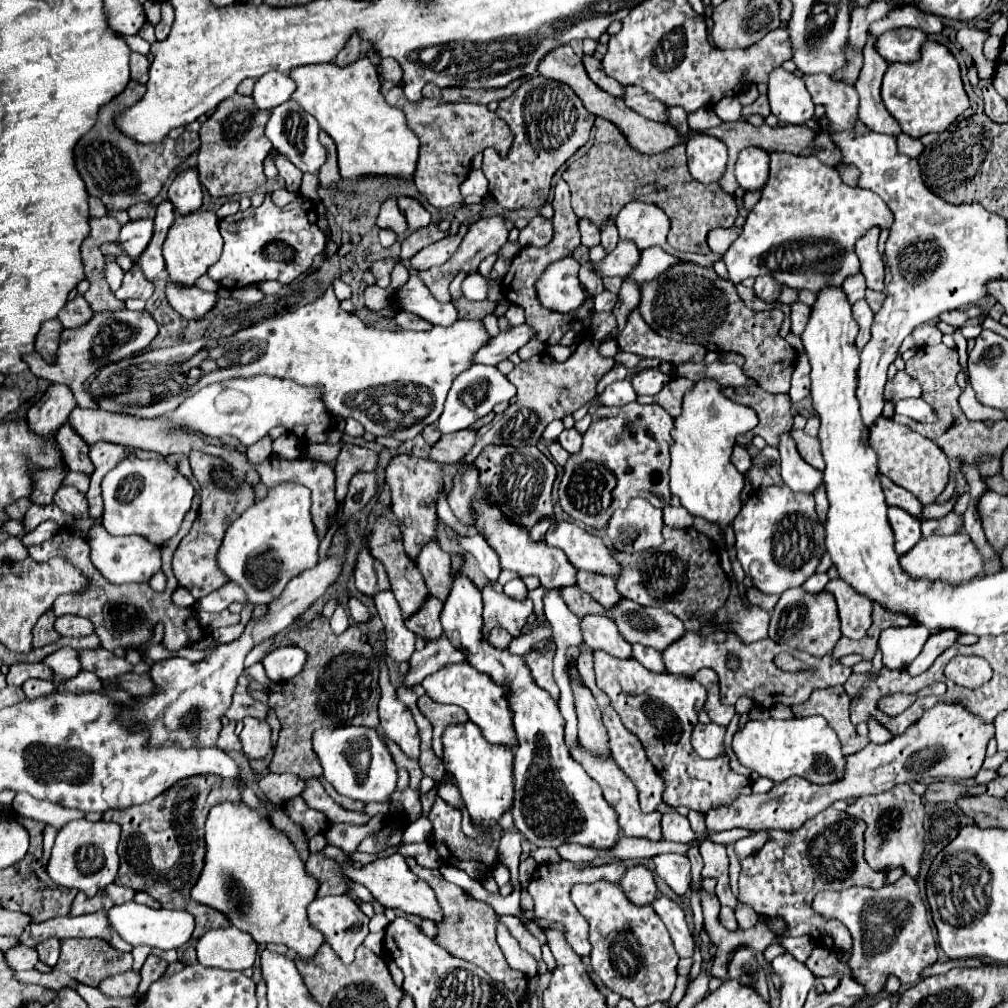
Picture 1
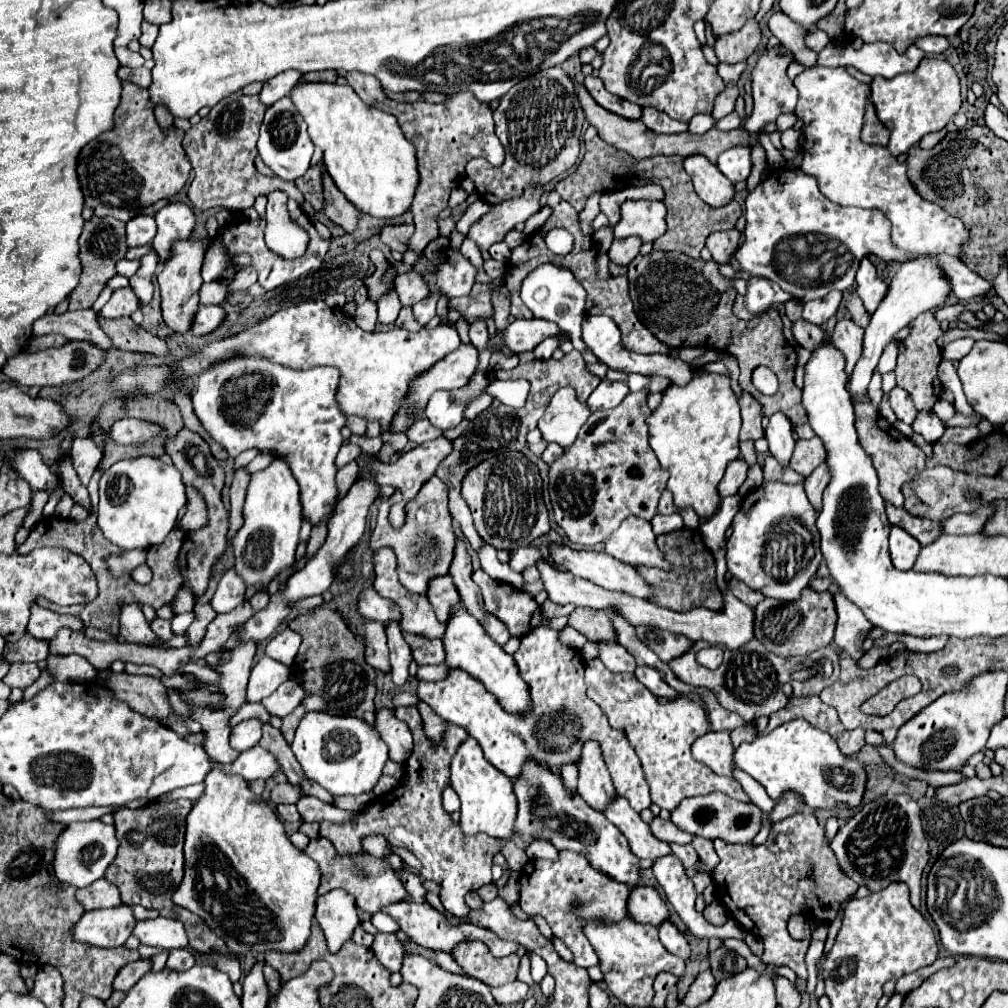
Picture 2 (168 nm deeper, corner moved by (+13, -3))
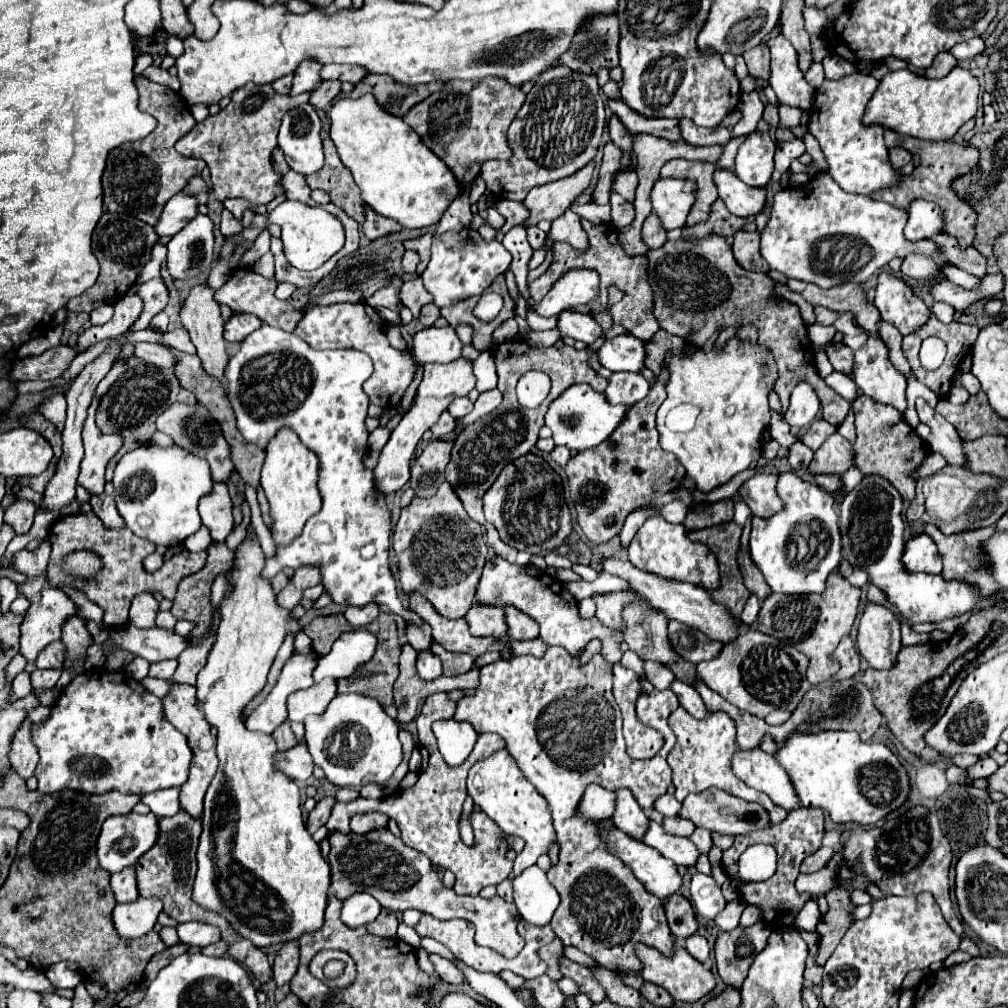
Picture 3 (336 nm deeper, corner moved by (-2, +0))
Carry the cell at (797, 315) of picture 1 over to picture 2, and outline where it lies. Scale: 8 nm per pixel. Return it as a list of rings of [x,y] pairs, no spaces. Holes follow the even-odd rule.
[[[798,320],[798,322],[794,322],[792,332],[794,332],[798,344],[804,346],[806,350],[810,350],[810,352],[816,350],[818,346],[822,346],[822,344],[826,342],[826,340],[824,340],[824,338],[826,338],[824,330],[822,330],[820,326],[814,326],[814,324],[806,322],[806,320]]]

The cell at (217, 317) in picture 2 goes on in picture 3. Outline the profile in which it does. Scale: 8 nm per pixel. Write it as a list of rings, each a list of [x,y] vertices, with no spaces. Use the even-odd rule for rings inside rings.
[[[231,315],[225,321],[225,331],[223,337],[225,341],[243,341],[251,331],[261,327],[261,319],[257,315]]]

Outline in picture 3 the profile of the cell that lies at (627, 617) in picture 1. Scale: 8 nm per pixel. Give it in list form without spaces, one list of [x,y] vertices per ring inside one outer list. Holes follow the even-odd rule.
[[[669,621],[669,643],[689,663],[699,663],[717,657],[723,643],[711,641],[711,637],[695,631],[679,621]]]

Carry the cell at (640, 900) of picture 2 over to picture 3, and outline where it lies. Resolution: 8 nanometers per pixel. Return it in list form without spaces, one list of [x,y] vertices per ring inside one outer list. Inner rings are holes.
[[[671,895],[665,899],[665,915],[671,933],[677,939],[685,939],[697,931],[697,921],[691,903],[683,895]]]

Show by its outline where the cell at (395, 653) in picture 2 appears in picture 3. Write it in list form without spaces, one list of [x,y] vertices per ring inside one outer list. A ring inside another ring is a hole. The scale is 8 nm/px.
[[[423,651],[417,655],[417,673],[423,681],[431,681],[441,675],[441,661],[431,651]]]

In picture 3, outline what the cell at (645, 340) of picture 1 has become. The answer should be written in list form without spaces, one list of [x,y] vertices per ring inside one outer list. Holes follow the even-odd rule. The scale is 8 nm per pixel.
[[[581,219],[581,225],[585,227],[585,231],[589,235],[589,249],[585,253],[581,253],[581,251],[575,251],[573,247],[569,247],[567,243],[555,243],[553,245],[553,263],[549,265],[549,269],[539,279],[535,279],[529,285],[531,299],[539,301],[549,291],[553,281],[559,279],[559,275],[571,267],[595,269],[601,277],[601,295],[597,301],[589,303],[589,307],[587,307],[589,313],[597,315],[597,313],[605,311],[613,317],[613,323],[625,327],[635,337],[649,341],[659,331],[659,323],[653,317],[653,293],[651,293],[651,287],[647,283],[647,259],[645,257],[627,257],[619,245],[619,241],[617,241],[617,229],[613,231],[611,225],[609,227],[607,225],[595,225],[595,223],[589,223],[587,219]],[[611,285],[615,285],[623,291],[623,299],[615,305],[609,305],[609,299],[607,299],[607,289]]]

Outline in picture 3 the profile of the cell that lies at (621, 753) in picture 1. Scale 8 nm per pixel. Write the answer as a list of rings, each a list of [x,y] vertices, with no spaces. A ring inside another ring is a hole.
[[[547,647],[543,657],[533,655],[514,656],[511,661],[495,661],[489,665],[483,665],[479,669],[479,685],[475,687],[473,695],[465,695],[457,701],[455,719],[457,721],[469,721],[477,733],[493,731],[503,737],[507,751],[513,755],[517,767],[523,771],[527,781],[535,785],[535,789],[547,799],[549,809],[553,813],[553,827],[557,831],[557,843],[561,847],[559,861],[547,871],[549,883],[557,889],[561,903],[555,909],[555,915],[551,919],[551,927],[555,935],[563,941],[563,945],[575,945],[579,951],[593,957],[603,967],[621,973],[621,971],[639,971],[641,963],[635,957],[633,945],[645,943],[651,945],[665,955],[671,953],[671,931],[667,927],[667,919],[663,913],[663,901],[639,883],[639,879],[613,855],[607,853],[605,845],[597,837],[597,827],[591,819],[575,819],[575,809],[581,801],[581,795],[589,783],[597,783],[605,789],[629,789],[637,803],[649,811],[653,811],[655,801],[665,795],[667,787],[671,785],[671,767],[667,765],[665,757],[675,745],[675,735],[667,725],[667,717],[679,707],[679,699],[673,695],[673,691],[659,691],[643,697],[645,709],[641,715],[653,715],[653,729],[657,729],[663,735],[663,747],[659,753],[651,759],[631,759],[625,751],[625,741],[621,735],[621,713],[619,707],[611,695],[613,675],[611,665],[597,653],[593,655],[585,665],[581,663],[583,653],[571,655],[563,647]],[[559,699],[559,715],[555,713],[555,701]],[[649,705],[653,709],[649,709]],[[547,713],[547,725],[541,725],[541,717]]]

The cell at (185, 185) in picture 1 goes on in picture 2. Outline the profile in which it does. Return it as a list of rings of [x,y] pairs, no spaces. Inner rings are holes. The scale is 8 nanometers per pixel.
[[[170,202],[156,214],[158,232],[152,246],[158,254],[158,264],[166,264],[172,256],[172,244],[186,240],[194,230],[194,212],[182,202]]]

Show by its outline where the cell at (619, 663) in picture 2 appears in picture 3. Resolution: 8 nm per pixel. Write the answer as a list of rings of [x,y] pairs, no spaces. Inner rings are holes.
[[[643,661],[643,669],[645,669],[645,677],[647,677],[647,681],[649,681],[655,689],[659,689],[659,691],[667,689],[669,683],[675,679],[673,671],[671,671],[667,665],[663,665],[663,663]]]

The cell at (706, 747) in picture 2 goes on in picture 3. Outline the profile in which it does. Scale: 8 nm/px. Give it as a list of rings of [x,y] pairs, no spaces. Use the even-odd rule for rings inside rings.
[[[759,747],[751,751],[737,749],[731,759],[731,769],[749,787],[767,793],[775,805],[787,811],[797,805],[797,793],[785,769],[775,763],[773,755],[761,751]]]

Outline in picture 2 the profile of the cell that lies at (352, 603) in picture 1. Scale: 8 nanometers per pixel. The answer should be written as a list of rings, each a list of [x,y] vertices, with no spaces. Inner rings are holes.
[[[366,620],[366,662],[376,670],[388,674],[390,660],[388,660],[388,646],[386,646],[386,632],[378,622]]]

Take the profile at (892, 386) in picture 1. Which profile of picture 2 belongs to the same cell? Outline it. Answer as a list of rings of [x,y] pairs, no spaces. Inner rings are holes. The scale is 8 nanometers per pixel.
[[[896,386],[896,388],[890,392],[890,404],[892,404],[892,408],[894,408],[898,420],[902,420],[902,422],[906,422],[906,424],[912,424],[912,422],[914,422],[918,410],[914,408],[914,402],[908,398],[906,390],[900,390],[900,388]]]

